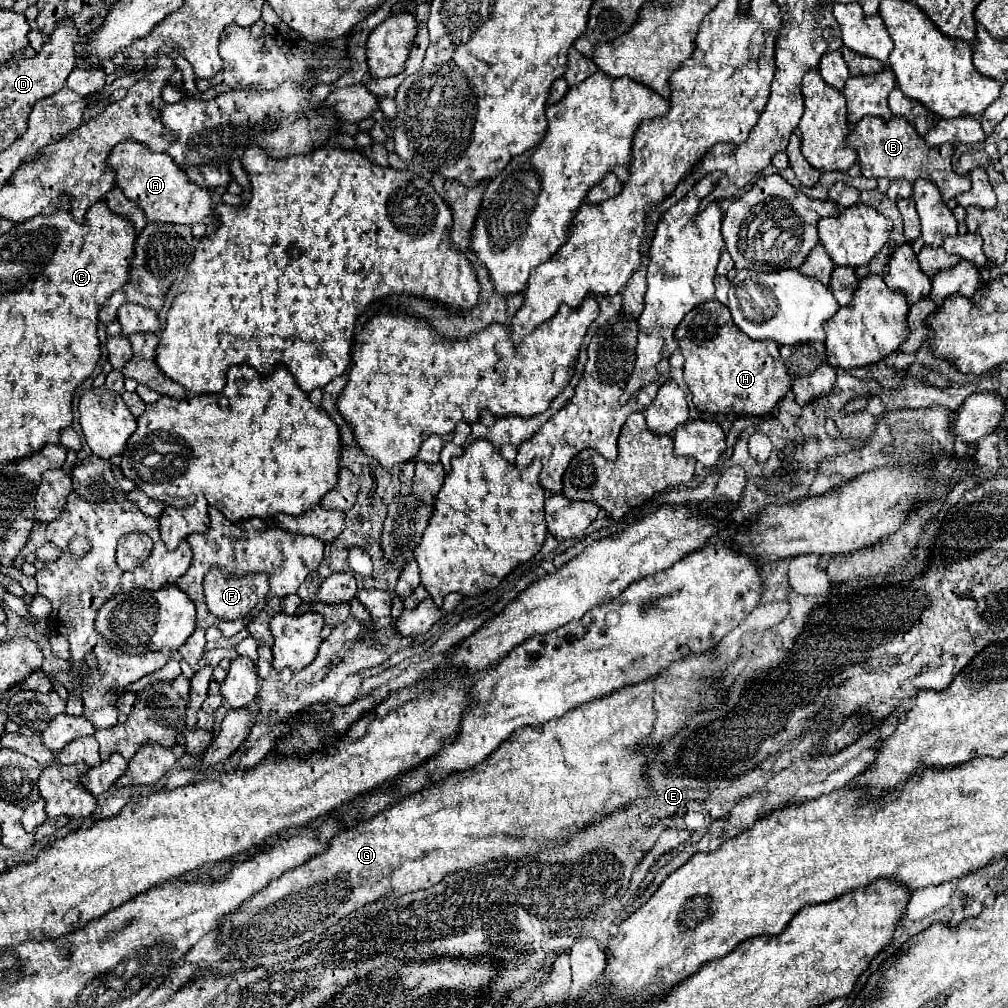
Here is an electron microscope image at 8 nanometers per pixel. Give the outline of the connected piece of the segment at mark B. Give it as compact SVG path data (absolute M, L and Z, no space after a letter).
M866 116L856 126L852 126L848 144L858 150L858 162L862 166L864 178L888 178L888 180L906 178L910 182L918 178L928 178L938 184L942 198L946 202L970 188L970 176L958 176L952 170L950 160L954 154L954 146L950 144L942 144L936 148L928 146L906 118L892 116L890 120L882 120L880 116Z

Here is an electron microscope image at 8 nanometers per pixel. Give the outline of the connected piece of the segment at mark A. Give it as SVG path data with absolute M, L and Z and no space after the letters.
M122 142L118 146L114 146L108 164L116 170L116 186L120 186L124 190L124 194L138 202L140 208L146 212L150 222L174 222L174 224L196 224L196 222L204 222L204 224L218 224L218 216L212 210L212 194L208 188L198 188L196 184L190 184L190 180L186 180L186 172L182 172L182 168L178 168L174 164L174 160L170 160L170 156L166 156L166 152L150 152L146 148L146 144L140 142Z

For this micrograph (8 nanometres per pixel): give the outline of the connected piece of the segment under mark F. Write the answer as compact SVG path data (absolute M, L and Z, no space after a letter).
M210 568L204 594L208 610L218 620L238 620L268 596L268 580L266 576L222 576L220 568Z

